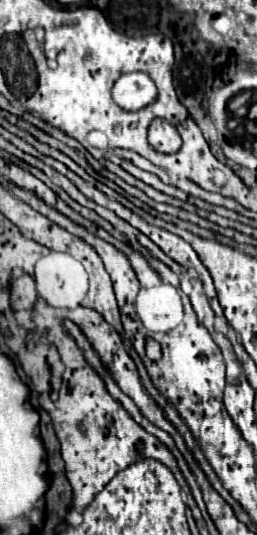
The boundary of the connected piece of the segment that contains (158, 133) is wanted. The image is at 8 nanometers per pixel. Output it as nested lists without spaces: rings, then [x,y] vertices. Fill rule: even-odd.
[[[154,119],[148,127],[148,143],[160,151],[160,153],[174,153],[180,149],[182,139],[174,125],[170,125],[166,119]]]

